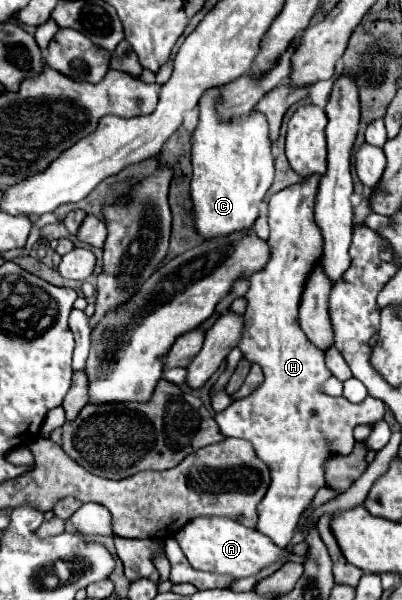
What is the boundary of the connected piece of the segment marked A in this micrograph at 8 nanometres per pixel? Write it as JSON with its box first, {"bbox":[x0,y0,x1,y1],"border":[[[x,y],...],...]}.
{"bbox":[174,516,300,578],"border":[[[218,516],[194,518],[184,528],[180,528],[174,538],[180,542],[180,548],[190,560],[194,570],[226,574],[232,578],[256,576],[262,568],[272,566],[274,562],[280,562],[280,560],[300,562],[298,556],[286,552],[284,548],[276,548],[276,544],[262,532],[254,528],[246,528],[230,518],[218,518]]]}

